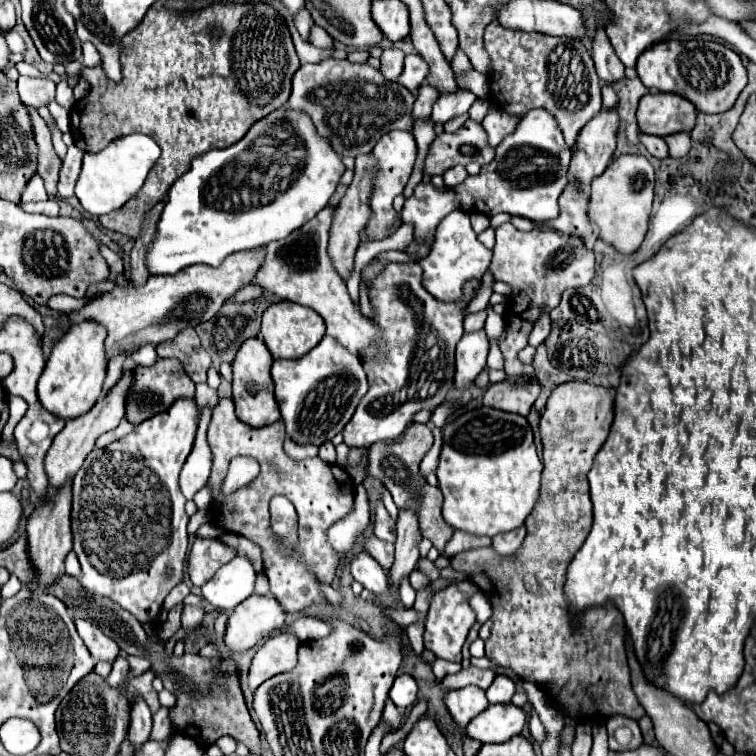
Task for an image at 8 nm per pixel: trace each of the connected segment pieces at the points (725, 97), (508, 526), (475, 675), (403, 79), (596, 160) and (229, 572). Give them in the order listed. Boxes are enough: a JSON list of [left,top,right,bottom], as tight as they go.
[[635,41,747,113],[439,407,543,537],[441,667,495,689],[397,55,429,93],[569,109,617,189],[201,555,255,611]]

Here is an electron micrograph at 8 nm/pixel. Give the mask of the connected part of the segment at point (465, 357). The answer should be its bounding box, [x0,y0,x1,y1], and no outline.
[455,331,489,389]

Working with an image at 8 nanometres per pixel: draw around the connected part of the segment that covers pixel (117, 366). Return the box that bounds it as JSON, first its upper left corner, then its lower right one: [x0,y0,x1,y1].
[101,355,127,397]

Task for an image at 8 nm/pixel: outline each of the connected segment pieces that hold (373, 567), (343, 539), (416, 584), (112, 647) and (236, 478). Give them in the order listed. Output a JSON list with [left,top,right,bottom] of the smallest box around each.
[[349,551,389,595],[329,485,371,551],[409,567,431,591],[75,617,119,663],[221,456,259,495]]

